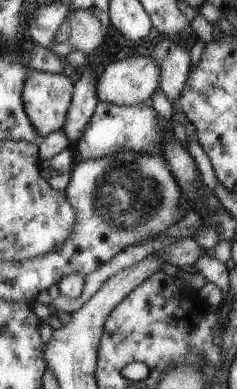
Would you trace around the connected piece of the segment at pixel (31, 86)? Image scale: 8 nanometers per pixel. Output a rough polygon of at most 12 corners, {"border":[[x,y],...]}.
{"border":[[31,71],[24,115],[40,138],[65,123],[73,84]]}

